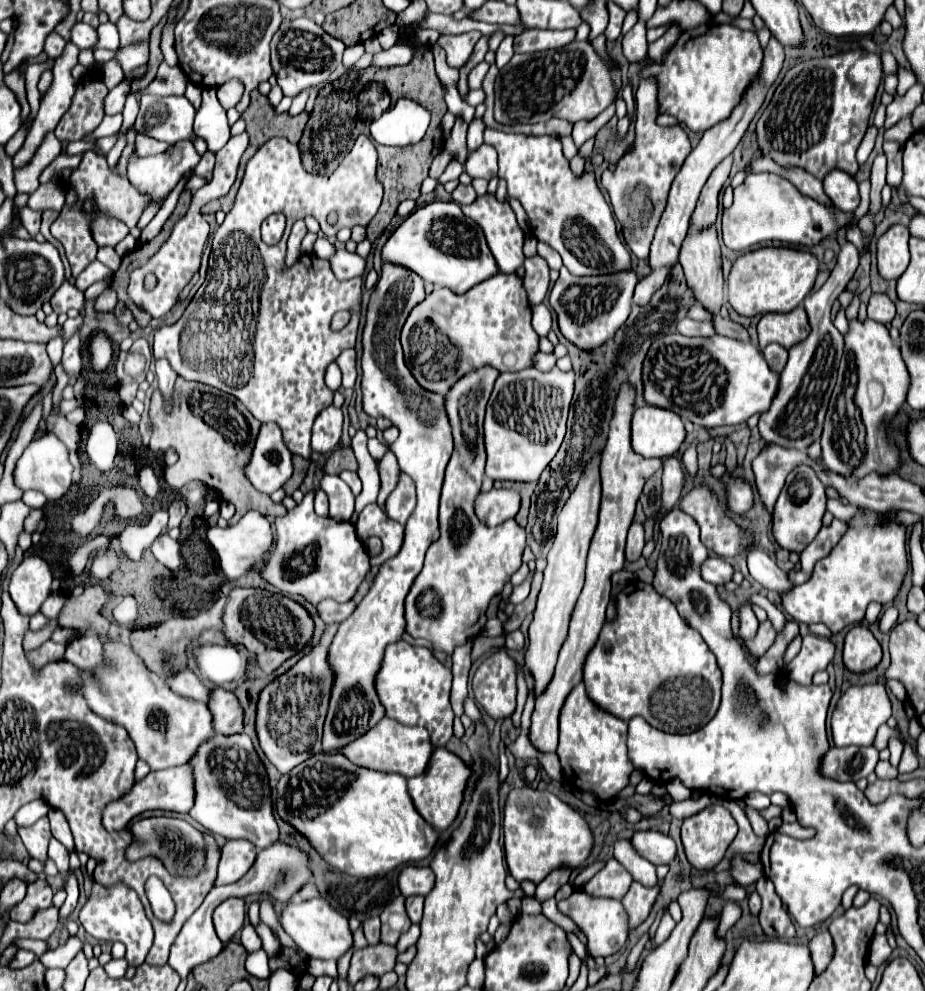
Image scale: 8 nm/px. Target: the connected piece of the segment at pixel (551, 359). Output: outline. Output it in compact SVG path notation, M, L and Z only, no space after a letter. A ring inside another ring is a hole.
M539 352L539 354L535 356L535 368L539 368L539 370L551 370L551 368L555 366L555 362L557 362L557 358L555 358L553 354L543 354L543 352Z

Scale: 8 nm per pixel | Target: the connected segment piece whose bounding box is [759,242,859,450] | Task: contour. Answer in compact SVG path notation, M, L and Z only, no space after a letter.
M847 242L845 246L841 246L837 254L837 264L831 270L827 282L817 292L807 296L807 300L803 302L809 316L811 332L807 340L801 340L799 344L789 348L789 360L785 370L781 372L775 404L771 404L773 408L761 414L759 418L759 432L765 442L773 442L783 448L805 450L811 442L815 442L821 436L827 404L837 380L837 364L843 356L843 344L845 344L843 334L833 326L831 308L837 302L839 294L847 288L857 266L859 266L859 250L851 242Z

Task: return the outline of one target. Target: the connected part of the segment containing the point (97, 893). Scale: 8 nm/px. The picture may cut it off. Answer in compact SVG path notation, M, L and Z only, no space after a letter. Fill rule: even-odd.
M93 884L93 894L87 900L87 904L81 908L79 920L93 938L109 940L109 942L123 942L127 948L125 960L129 962L129 966L139 966L145 962L145 956L153 944L153 926L143 910L141 900L137 898L135 892L131 892L131 888L123 884L115 884L111 888Z

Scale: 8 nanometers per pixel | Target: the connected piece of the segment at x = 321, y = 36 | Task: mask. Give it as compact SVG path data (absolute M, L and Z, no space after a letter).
M311 18L283 20L279 30L271 40L271 64L277 76L277 84L283 88L285 96L297 96L301 90L309 90L317 84L327 82L329 74L341 64L345 44L329 36Z

